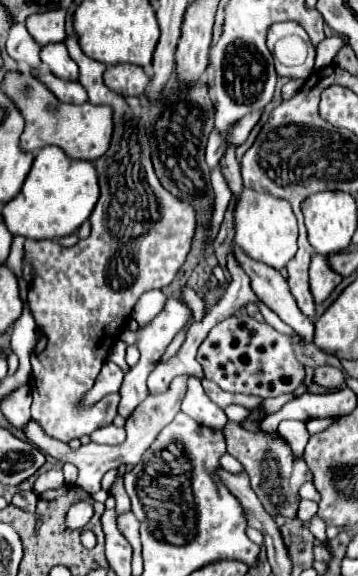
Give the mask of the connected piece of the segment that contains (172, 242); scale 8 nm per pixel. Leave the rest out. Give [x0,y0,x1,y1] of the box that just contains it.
[25,34,195,442]

